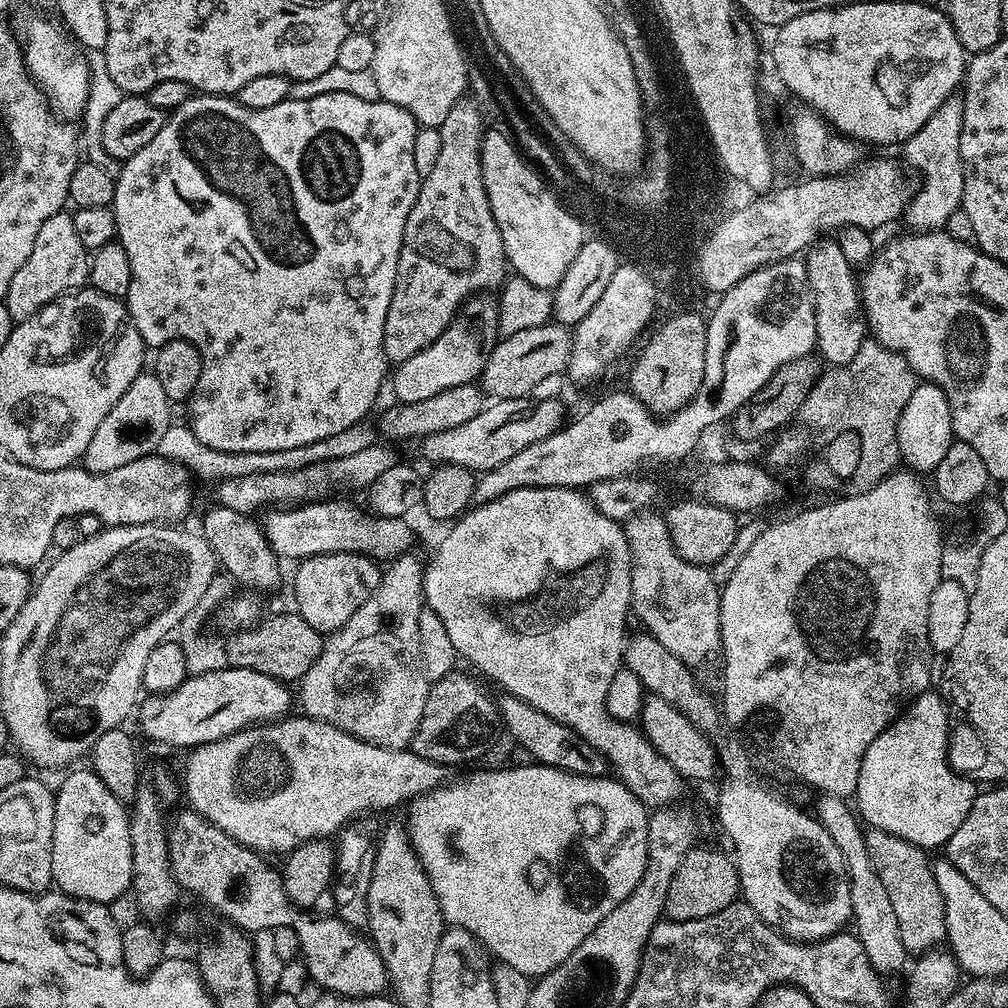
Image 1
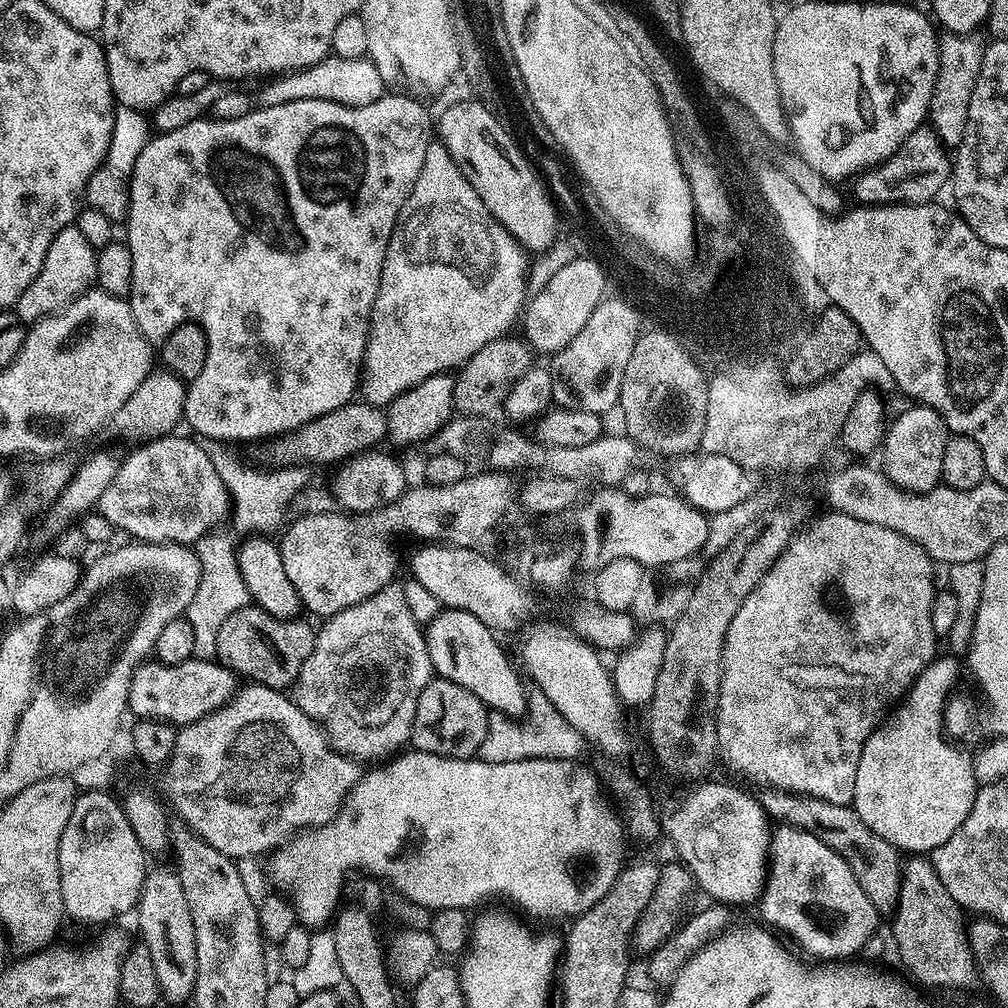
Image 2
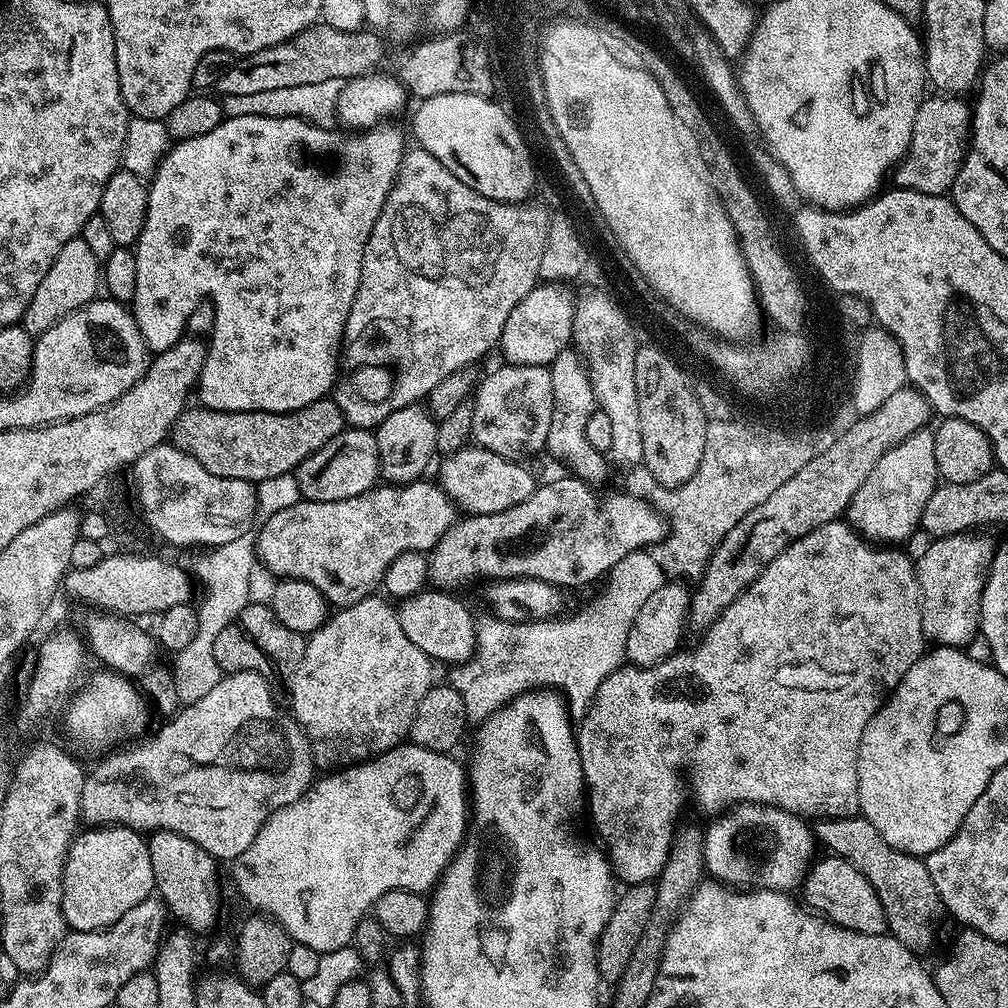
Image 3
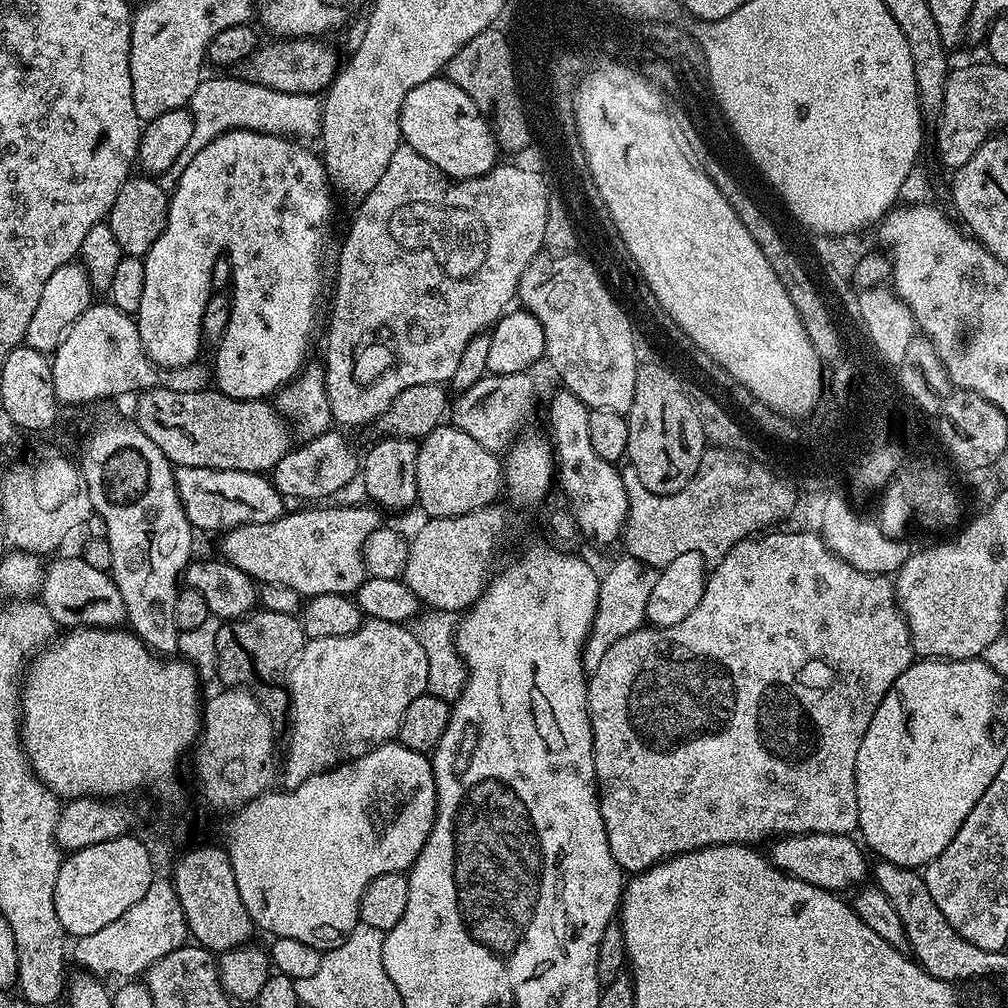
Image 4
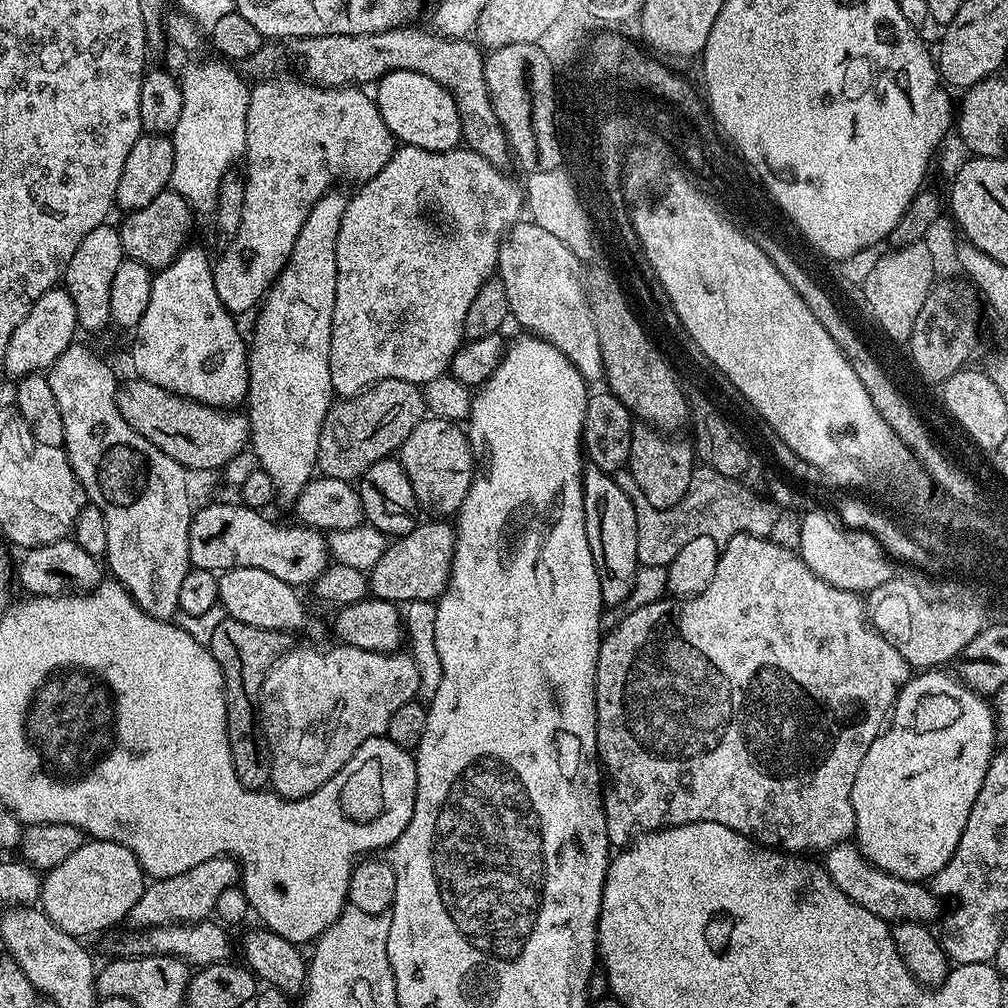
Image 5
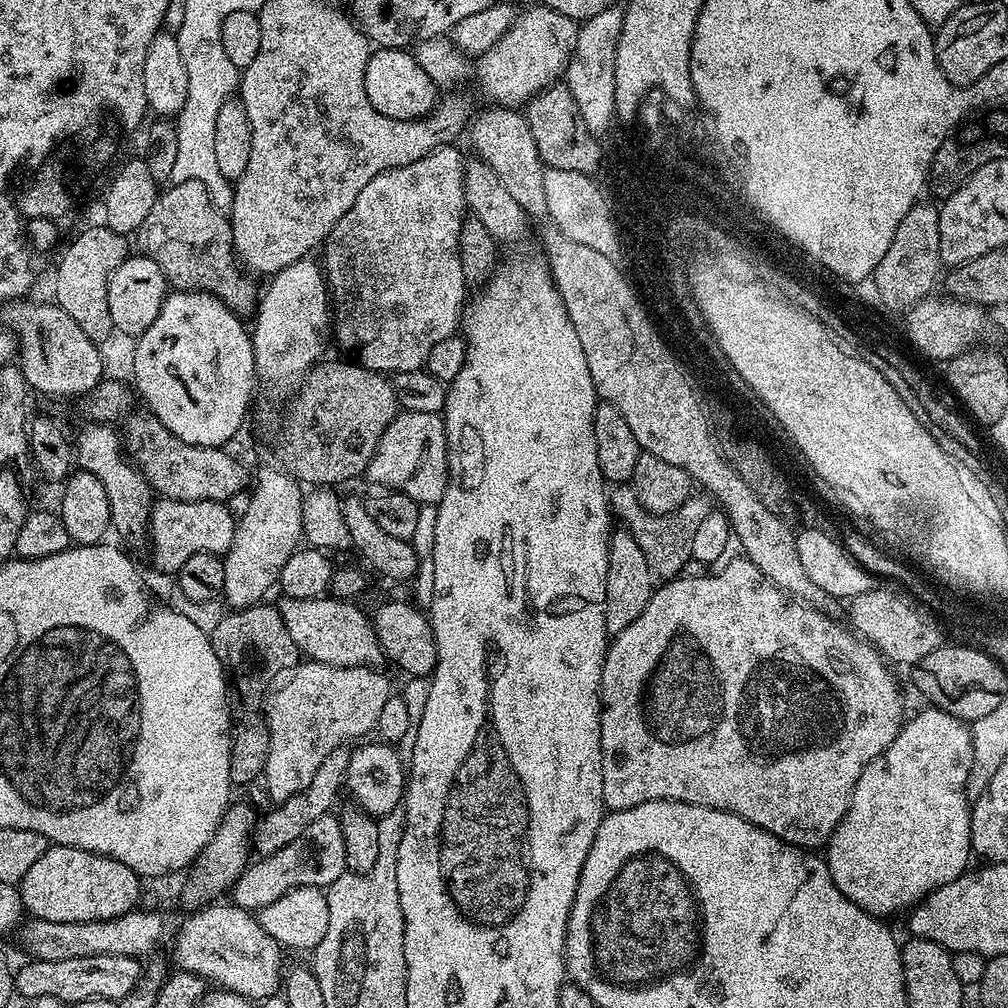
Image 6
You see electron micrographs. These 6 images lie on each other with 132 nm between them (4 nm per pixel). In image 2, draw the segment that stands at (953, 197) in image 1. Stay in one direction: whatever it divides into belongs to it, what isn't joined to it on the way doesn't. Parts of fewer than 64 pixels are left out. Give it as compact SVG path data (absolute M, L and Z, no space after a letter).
M950 32L939 37L940 69L936 75L934 90L930 94L927 123L946 146L959 144L966 130L970 94L974 94L974 82L978 78L985 50L985 45L979 44L976 38L975 35L959 32Z

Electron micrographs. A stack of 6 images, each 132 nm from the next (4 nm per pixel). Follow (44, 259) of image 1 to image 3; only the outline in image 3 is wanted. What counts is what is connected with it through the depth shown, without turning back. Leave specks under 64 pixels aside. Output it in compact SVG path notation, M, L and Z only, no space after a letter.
M79 238L66 242L66 246L58 250L58 258L54 258L50 270L46 270L46 278L38 282L38 290L34 290L34 298L30 298L30 306L26 306L22 327L33 338L41 336L43 332L50 330L50 326L54 326L74 310L97 299L101 288L102 264L94 258L90 246L86 246L86 242Z

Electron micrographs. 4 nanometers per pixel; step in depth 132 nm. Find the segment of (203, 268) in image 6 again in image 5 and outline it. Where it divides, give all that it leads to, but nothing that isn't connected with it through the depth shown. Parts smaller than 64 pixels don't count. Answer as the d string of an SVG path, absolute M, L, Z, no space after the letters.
M165 190L162 194L158 194L154 202L142 206L142 210L127 213L123 217L125 220L119 221L125 257L134 262L142 262L153 270L165 268L189 243L188 231L192 228L192 216L194 217L193 209L189 208L188 203L178 193Z

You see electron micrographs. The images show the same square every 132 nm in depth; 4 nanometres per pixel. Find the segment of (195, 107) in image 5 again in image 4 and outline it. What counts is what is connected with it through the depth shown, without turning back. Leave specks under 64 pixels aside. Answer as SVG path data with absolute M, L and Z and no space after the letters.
M201 79L198 90L194 90L190 101L190 111L194 122L194 132L190 134L190 146L186 146L182 154L178 154L172 171L164 173L162 183L165 189L175 188L177 174L190 162L190 158L194 158L194 154L198 154L198 150L202 150L202 146L214 142L214 138L227 132L245 128L251 132L267 132L270 136L319 137L320 123L324 117L322 100L319 95L283 93L282 90L274 90L257 84L253 79L237 79Z

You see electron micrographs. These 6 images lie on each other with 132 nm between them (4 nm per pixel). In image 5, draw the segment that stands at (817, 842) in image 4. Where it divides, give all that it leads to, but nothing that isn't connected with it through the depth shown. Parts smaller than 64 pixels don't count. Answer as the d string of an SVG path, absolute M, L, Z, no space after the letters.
M855 843L834 846L823 857L822 867L830 874L834 886L838 886L842 894L846 894L846 898L858 902L862 910L870 910L870 914L878 918L889 922L909 920L915 924L927 925L931 925L932 920L941 919L941 901L923 883L886 874L884 870L869 862Z

